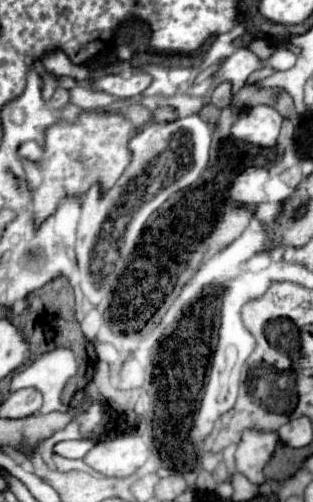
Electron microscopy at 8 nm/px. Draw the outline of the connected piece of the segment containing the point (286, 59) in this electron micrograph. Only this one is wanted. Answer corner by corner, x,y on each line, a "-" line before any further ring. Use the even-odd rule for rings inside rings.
277,47
275,51
273,51
273,55
269,57
269,59
265,59
265,61
261,61
265,67
271,67
271,69
275,69
275,71
287,71
287,69
291,69
293,65
295,65
295,55
293,55
293,51
289,51
289,49
285,49
285,47

